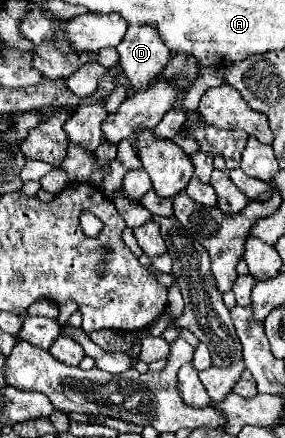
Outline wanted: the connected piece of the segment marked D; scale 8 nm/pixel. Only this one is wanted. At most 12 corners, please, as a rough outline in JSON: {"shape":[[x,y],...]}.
{"shape":[[148,25],[128,27],[116,49],[130,93],[146,89],[170,61]]}

